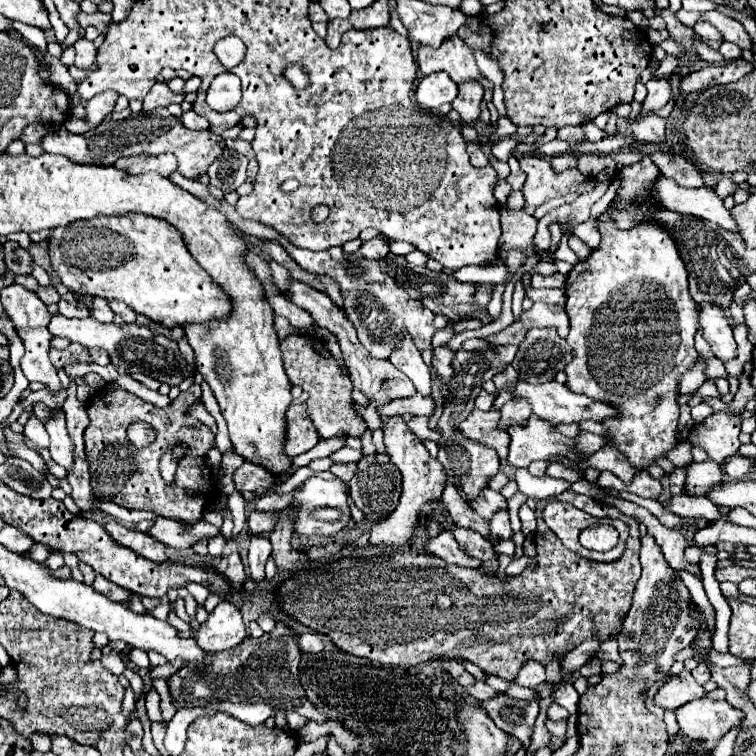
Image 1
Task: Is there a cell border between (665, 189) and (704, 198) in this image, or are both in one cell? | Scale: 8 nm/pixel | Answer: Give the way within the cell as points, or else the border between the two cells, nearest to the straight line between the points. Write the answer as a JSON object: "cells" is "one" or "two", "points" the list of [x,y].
{"cells":"one","points":[[685,197]]}

